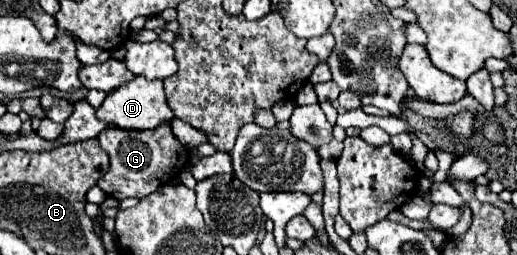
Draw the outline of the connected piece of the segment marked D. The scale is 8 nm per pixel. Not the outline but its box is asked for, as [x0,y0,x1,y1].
[97,77,173,129]

